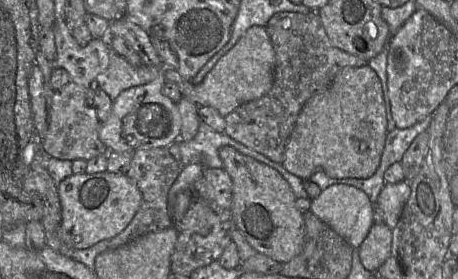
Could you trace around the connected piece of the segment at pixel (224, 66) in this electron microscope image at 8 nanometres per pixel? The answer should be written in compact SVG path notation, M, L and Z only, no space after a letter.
M255 25L239 38L236 44L214 65L206 77L197 85L185 80L173 68L165 68L165 79L175 83L185 97L198 105L216 109L226 117L240 105L257 100L272 88L276 66L276 54L266 27Z

